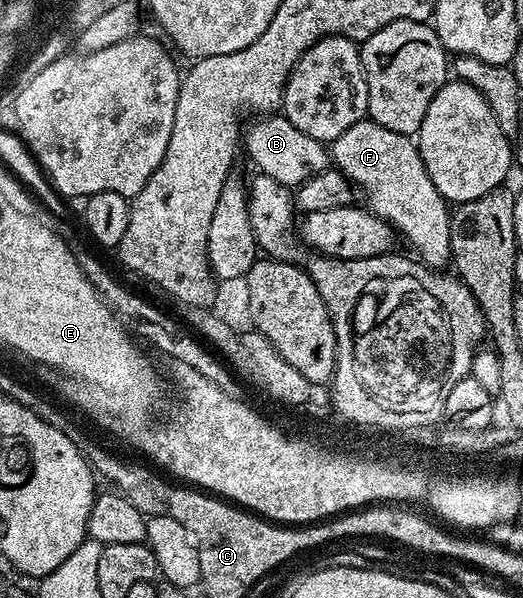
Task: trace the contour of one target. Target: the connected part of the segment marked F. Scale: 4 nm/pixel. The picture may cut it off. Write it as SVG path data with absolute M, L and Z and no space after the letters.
M366 117L333 140L331 159L336 170L365 190L368 210L390 223L400 238L409 239L420 262L430 269L444 268L444 263L450 262L451 207L427 177L423 157L410 136L391 133L391 129L383 129Z

